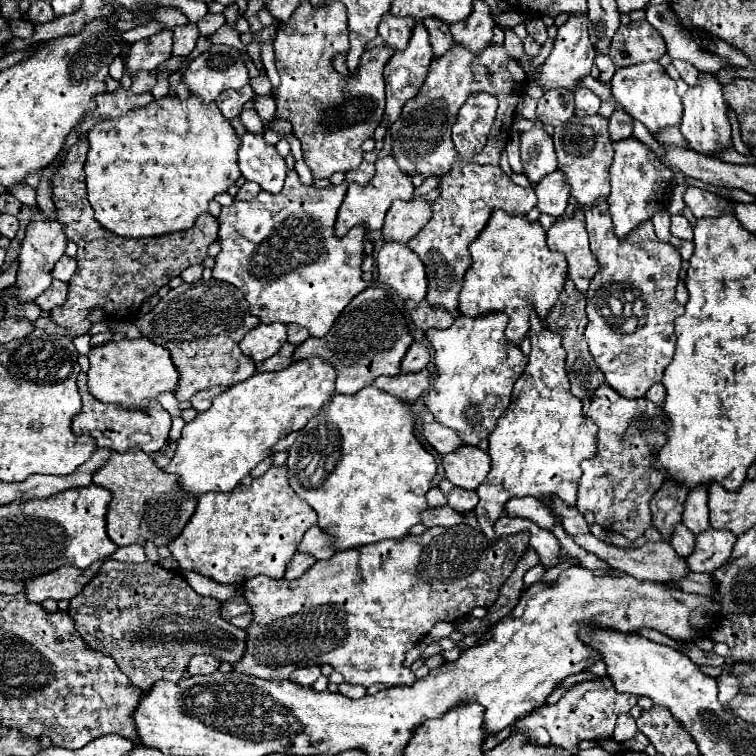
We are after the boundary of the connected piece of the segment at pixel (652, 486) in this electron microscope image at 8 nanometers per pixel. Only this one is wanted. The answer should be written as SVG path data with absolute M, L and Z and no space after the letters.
M608 385L594 391L588 417L598 425L598 453L582 463L576 507L580 513L592 511L596 523L606 531L638 539L652 525L650 499L666 479L662 469L654 469L660 447L666 443L670 421L666 411L646 397L626 399Z

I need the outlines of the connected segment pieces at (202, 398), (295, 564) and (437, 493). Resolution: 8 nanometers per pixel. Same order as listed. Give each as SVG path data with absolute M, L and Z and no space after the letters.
M210 387L210 389L198 391L196 395L192 395L190 403L192 403L192 407L194 407L198 413L202 413L202 411L210 409L210 405L212 405L212 399L214 399L216 395L220 395L222 391L224 391L222 387Z
M296 553L284 573L284 579L298 579L300 575L304 575L304 571L308 571L308 567L312 567L316 563L316 559L312 555L306 553Z
M432 487L432 489L426 493L426 501L428 501L430 507L442 507L442 505L446 505L444 493L442 493L438 487Z

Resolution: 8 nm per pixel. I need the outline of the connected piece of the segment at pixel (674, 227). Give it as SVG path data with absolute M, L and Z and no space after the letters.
M672 215L672 225L670 225L670 233L678 239L692 239L692 225L688 223L686 217L682 215Z

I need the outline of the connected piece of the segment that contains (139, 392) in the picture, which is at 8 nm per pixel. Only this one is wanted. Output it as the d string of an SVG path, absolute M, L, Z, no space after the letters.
M146 337L108 341L92 347L88 353L88 391L102 403L120 403L124 407L146 407L162 391L174 391L178 371L172 365L168 351Z

